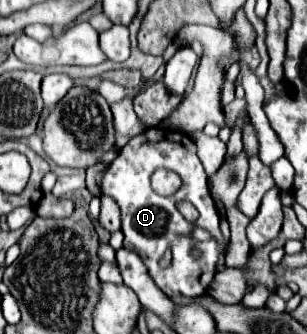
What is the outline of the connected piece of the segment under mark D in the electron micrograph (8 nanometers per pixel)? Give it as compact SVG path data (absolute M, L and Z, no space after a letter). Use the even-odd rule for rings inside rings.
M146 128L142 134L134 136L120 152L118 156L114 158L114 162L108 166L106 174L102 176L102 194L110 196L116 200L116 204L120 206L120 212L122 212L122 232L124 232L124 248L136 252L142 262L146 264L152 280L156 282L156 286L170 298L174 296L190 296L190 298L196 298L196 296L202 296L206 292L206 288L210 286L212 278L214 278L214 272L216 272L216 260L218 260L218 240L220 240L220 214L216 212L216 204L212 200L212 194L210 194L210 188L208 188L208 176L204 172L204 166L196 154L196 144L194 140L188 136L188 134L180 134L180 132L174 132L174 130L162 130L162 128ZM156 168L168 168L168 170L174 170L180 178L182 178L182 186L178 188L176 194L170 194L170 196L160 196L156 192L152 192L150 188L150 174L156 170ZM182 200L188 200L196 206L196 210L200 212L198 220L196 222L188 222L176 208L178 202ZM192 226L202 226L206 228L210 234L212 234L212 240L210 242L196 242L190 238L190 230ZM170 250L172 252L172 262L168 266L160 266L160 260L164 256L164 252ZM192 250L198 250L200 256L194 256Z

